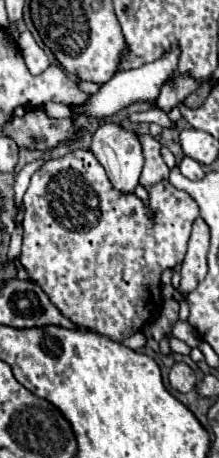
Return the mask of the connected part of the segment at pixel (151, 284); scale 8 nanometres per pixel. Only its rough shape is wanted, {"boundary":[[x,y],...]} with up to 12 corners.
{"boundary":[[88,149],[24,193],[20,261],[112,341],[160,311],[194,199],[114,191]]}

